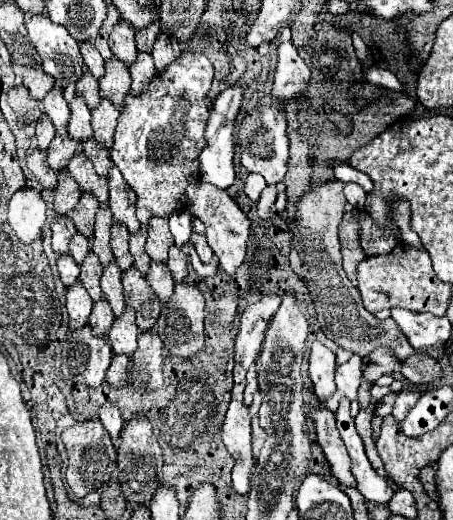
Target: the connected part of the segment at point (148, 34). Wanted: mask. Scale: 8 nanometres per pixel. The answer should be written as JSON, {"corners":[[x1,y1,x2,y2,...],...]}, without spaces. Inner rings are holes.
{"corners":[[153,21,147,29,143,31,137,31,135,33,135,41,137,41,137,49,143,51,143,53,151,53,153,49,153,43,155,43,155,37,159,35,159,21]]}

